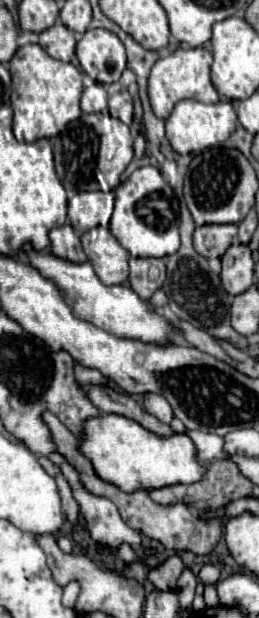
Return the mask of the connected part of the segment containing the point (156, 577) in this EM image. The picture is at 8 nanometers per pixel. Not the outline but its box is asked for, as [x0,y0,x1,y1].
[148,555,184,591]

